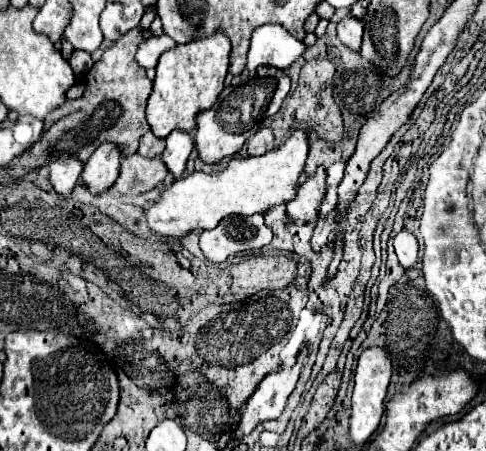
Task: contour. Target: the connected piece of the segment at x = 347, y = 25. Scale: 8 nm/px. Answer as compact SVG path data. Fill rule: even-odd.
M345 17L337 25L337 35L343 45L347 45L351 51L359 51L361 37L363 37L363 21L355 17Z

